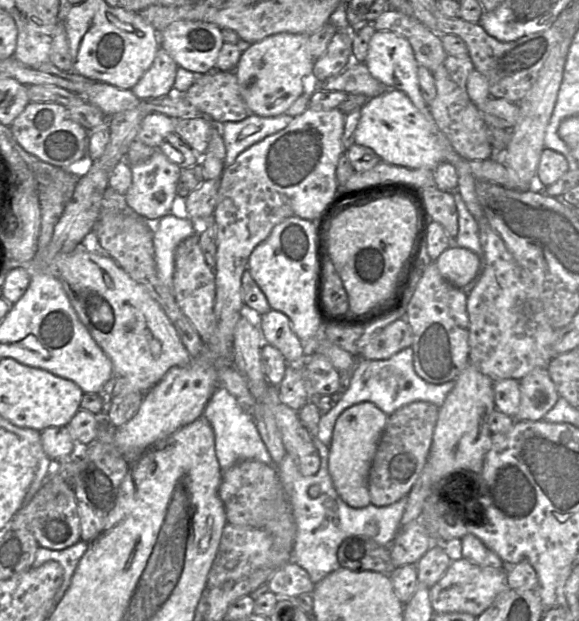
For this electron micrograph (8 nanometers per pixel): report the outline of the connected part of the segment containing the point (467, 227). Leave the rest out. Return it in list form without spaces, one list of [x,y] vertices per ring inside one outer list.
[[[453,191],[454,201],[458,212],[458,234],[452,239],[452,244],[473,251],[480,259],[480,266],[474,279],[462,290],[467,295],[480,280],[485,269],[485,256],[479,238],[479,225],[466,207],[461,195]]]

